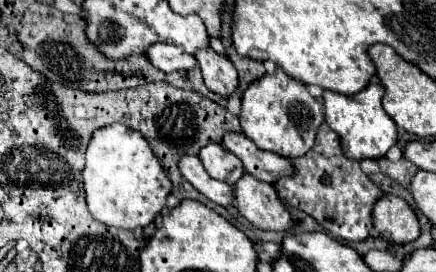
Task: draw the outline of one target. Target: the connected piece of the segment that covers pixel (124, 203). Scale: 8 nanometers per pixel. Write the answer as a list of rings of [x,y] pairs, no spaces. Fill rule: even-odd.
[[[110,124],[96,130],[86,150],[84,190],[88,210],[98,222],[134,230],[146,228],[156,220],[156,216],[166,206],[172,182],[168,180],[166,170],[140,132],[124,124]]]

